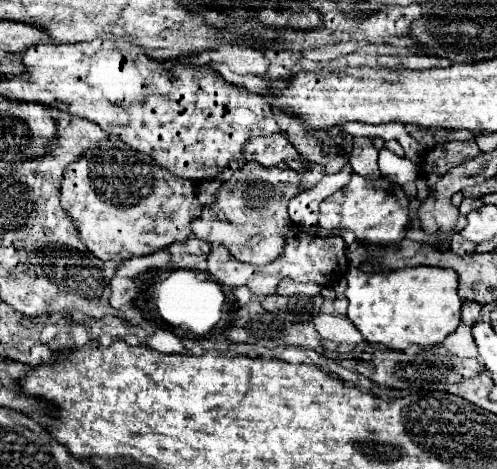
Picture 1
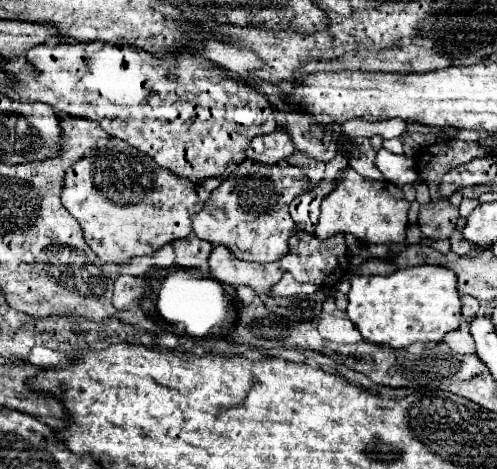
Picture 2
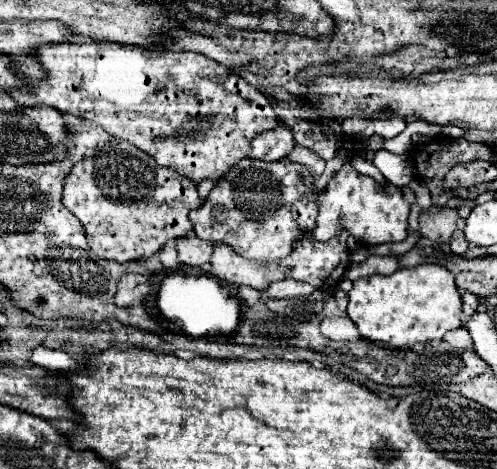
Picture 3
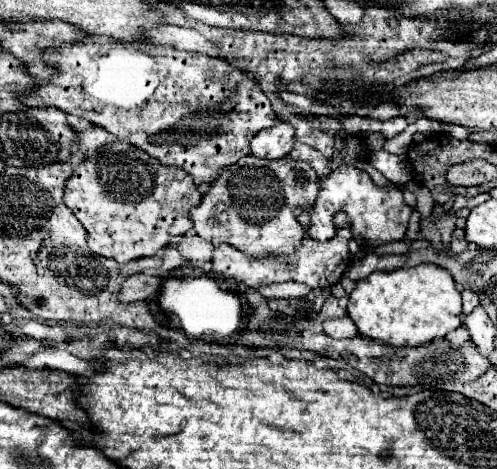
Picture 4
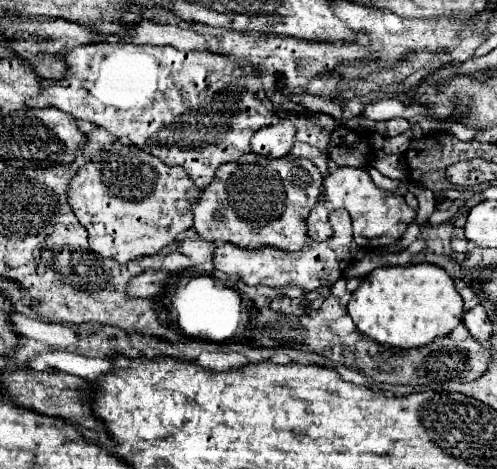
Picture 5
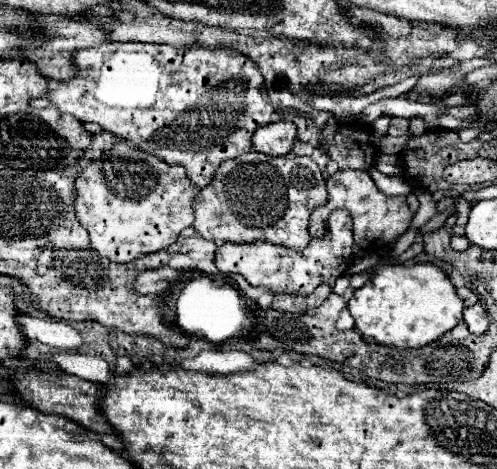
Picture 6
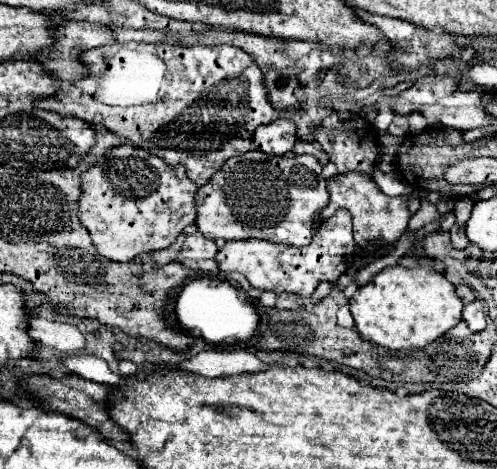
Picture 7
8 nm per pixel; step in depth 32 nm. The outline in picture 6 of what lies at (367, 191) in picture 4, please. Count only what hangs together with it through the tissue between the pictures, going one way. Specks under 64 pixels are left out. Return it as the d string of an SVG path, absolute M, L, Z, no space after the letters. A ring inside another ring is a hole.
M364 170L336 172L334 176L330 176L326 180L326 188L328 188L328 202L312 212L312 220L310 220L312 238L324 234L324 222L328 220L328 216L334 210L346 208L352 214L352 220L354 220L354 240L356 240L356 244L364 250L376 250L376 248L392 246L396 242L396 238L400 238L408 230L410 220L414 216L410 212L404 196L396 196L396 198L386 196L384 192L380 192L376 188L374 180Z

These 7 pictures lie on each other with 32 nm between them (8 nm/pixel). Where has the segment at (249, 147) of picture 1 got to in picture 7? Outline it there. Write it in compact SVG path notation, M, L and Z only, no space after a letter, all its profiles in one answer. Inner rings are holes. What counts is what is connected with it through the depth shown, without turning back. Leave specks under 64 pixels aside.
M278 118L270 124L258 126L254 132L254 148L266 154L284 156L292 152L292 146L296 142L296 124L286 118Z

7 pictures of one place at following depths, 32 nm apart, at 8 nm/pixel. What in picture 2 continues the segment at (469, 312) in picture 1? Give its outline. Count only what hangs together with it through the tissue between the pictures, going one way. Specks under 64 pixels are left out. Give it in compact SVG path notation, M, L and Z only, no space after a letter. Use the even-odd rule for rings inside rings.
M466 294L462 296L462 314L466 322L470 322L478 314L478 308L480 308L480 302L474 296L466 296Z

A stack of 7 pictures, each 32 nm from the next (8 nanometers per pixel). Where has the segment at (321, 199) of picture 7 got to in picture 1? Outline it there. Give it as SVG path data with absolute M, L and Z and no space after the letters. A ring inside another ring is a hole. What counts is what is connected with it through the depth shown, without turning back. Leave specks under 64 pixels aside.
M248 162L218 188L214 202L204 206L200 218L192 220L194 236L228 248L228 252L240 262L264 266L276 260L280 252L284 252L286 232L292 228L288 202L304 190L298 180L300 172L288 166L264 168L262 164Z

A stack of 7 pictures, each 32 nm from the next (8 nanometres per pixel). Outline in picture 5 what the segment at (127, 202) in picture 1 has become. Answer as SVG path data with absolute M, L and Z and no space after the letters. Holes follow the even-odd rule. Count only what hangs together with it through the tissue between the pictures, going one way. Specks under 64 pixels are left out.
M114 142L110 150L102 150L98 158L86 162L78 170L70 182L68 202L72 204L78 222L88 230L90 250L126 264L138 256L158 254L162 248L174 244L180 232L192 228L192 196L196 196L196 192L200 190L188 178L182 166L168 166L136 146L122 146L120 142Z

